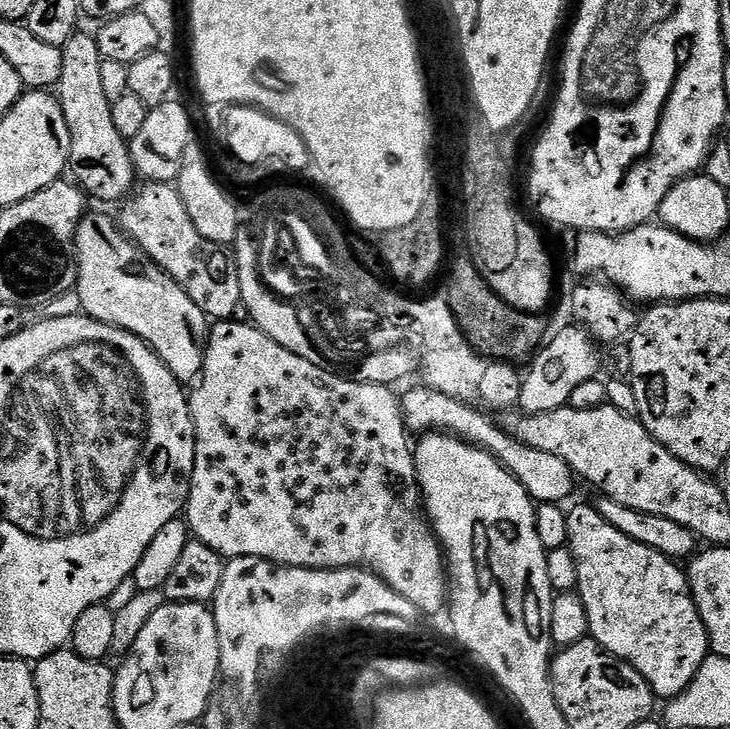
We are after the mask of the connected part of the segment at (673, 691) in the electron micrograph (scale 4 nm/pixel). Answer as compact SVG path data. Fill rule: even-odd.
M576 504L567 509L568 541L567 547L574 554L578 566L576 588L584 603L583 619L588 625L591 639L595 640L605 652L617 660L625 660L652 687L653 693L667 702L680 696L694 682L700 667L710 655L708 631L696 609L692 591L688 585L685 569L680 568L675 559L662 555L658 550L622 534L610 522L600 517L600 512L589 504Z

